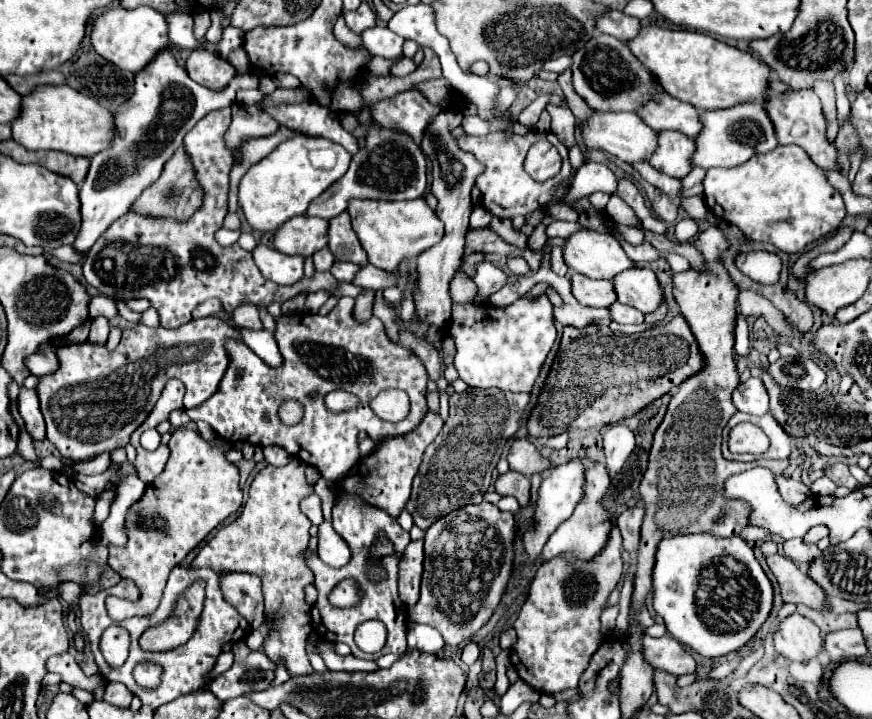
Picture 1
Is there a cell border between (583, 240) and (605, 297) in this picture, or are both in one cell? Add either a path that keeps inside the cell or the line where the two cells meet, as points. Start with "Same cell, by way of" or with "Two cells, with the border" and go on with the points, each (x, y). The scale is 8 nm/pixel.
Two cells, with the border (569, 274), (578, 273), (583, 274), (588, 278), (611, 280)

